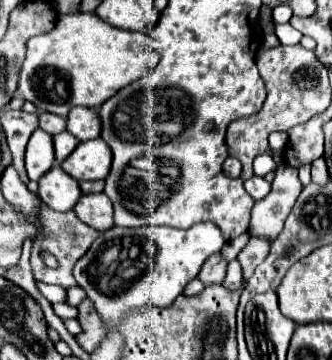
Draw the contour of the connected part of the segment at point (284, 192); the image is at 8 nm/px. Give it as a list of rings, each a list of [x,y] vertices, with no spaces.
[[[279,165],[277,171],[275,171],[275,181],[271,183],[271,191],[267,197],[263,197],[261,201],[255,203],[253,211],[251,211],[251,229],[255,229],[253,235],[259,235],[259,237],[271,237],[271,241],[281,233],[283,229],[283,223],[289,215],[289,211],[293,209],[299,193],[301,193],[303,185],[299,181],[299,175],[297,175],[297,167],[291,167],[291,165]]]

